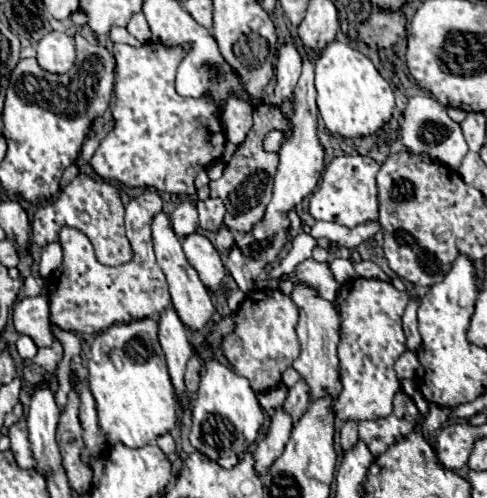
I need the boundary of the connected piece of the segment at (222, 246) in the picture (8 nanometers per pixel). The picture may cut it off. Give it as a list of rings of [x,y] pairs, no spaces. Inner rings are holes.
[[[221,228],[221,230],[217,232],[217,238],[215,238],[215,248],[217,248],[221,254],[229,254],[231,246],[233,246],[233,236],[231,236],[231,232],[229,232],[227,228]]]

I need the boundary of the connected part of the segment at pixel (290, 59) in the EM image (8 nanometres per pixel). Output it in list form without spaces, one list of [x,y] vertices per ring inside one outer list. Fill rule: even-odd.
[[[293,38],[285,42],[283,48],[279,48],[277,54],[277,66],[275,66],[275,92],[271,98],[265,98],[265,102],[283,102],[285,98],[293,102],[293,88],[301,76],[301,56],[295,50]]]

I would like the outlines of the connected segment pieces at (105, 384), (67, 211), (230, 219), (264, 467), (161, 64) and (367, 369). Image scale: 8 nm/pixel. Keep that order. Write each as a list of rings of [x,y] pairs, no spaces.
[[[141,318],[99,332],[91,344],[87,370],[89,388],[97,402],[99,426],[109,440],[123,442],[129,448],[153,444],[159,436],[171,432],[177,422],[175,390],[157,332],[159,324],[155,318]]]
[[[79,174],[65,190],[55,196],[51,202],[41,204],[33,216],[33,242],[45,246],[49,242],[59,240],[59,228],[71,226],[79,228],[83,234],[89,236],[91,244],[95,246],[97,260],[105,266],[121,266],[133,258],[131,244],[125,236],[123,226],[123,204],[117,190],[107,182],[97,182],[87,174]]]
[[[259,104],[255,108],[255,112],[253,112],[253,128],[247,134],[247,140],[237,148],[231,162],[225,166],[223,176],[219,180],[215,180],[215,182],[209,182],[211,198],[221,198],[225,202],[223,224],[229,230],[249,232],[253,228],[253,224],[263,218],[263,212],[265,212],[265,208],[267,208],[267,204],[271,200],[273,178],[275,178],[275,172],[277,172],[279,156],[263,152],[263,146],[261,146],[263,136],[271,128],[287,128],[287,120],[285,120],[283,112],[277,106]]]
[[[277,408],[275,416],[271,418],[269,432],[265,440],[257,442],[257,450],[253,452],[255,458],[255,474],[263,476],[271,468],[271,464],[283,454],[283,448],[291,434],[291,418],[283,412],[283,408]]]
[[[149,42],[141,48],[129,44],[113,44],[111,52],[115,56],[115,108],[113,122],[115,126],[101,140],[99,148],[91,158],[91,168],[103,180],[117,180],[127,188],[155,188],[159,192],[193,196],[195,194],[195,176],[199,170],[221,160],[225,148],[225,130],[221,124],[219,102],[211,94],[199,98],[179,96],[175,90],[175,72],[179,62],[189,52],[191,44],[165,46],[161,42]]]
[[[355,278],[341,286],[333,306],[341,318],[341,342],[337,356],[341,360],[343,392],[335,402],[335,416],[339,420],[377,420],[393,410],[393,396],[401,382],[393,370],[395,360],[407,350],[401,316],[409,304],[411,294],[399,292],[391,282],[375,278]]]

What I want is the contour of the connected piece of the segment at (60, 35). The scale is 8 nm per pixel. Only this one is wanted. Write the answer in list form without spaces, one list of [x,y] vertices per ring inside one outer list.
[[[49,32],[37,44],[37,62],[47,72],[67,72],[75,62],[75,40],[65,32]]]

